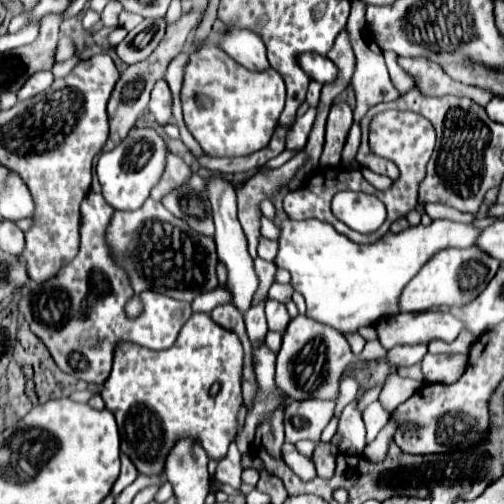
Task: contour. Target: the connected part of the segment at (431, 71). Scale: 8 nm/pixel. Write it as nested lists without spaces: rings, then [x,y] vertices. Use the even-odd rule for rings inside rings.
[[[398,57],[398,65],[412,75],[414,85],[424,91],[424,95],[456,95],[456,97],[468,97],[478,105],[486,105],[492,99],[490,91],[476,89],[476,87],[466,87],[450,77],[440,69],[440,65],[428,61],[428,59],[406,59]]]

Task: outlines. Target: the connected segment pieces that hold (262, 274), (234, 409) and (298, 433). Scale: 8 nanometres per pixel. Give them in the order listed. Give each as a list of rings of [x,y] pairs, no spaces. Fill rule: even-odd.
[[[254,259],[254,267],[256,267],[256,275],[258,275],[260,283],[258,283],[258,289],[256,289],[256,299],[252,299],[252,305],[258,305],[258,303],[268,299],[268,289],[274,283],[276,265],[268,263],[264,259]]]
[[[194,313],[182,327],[176,343],[164,351],[152,351],[136,343],[120,341],[114,349],[112,373],[102,385],[102,399],[106,409],[116,417],[122,453],[126,453],[142,475],[156,475],[164,471],[166,453],[180,437],[192,437],[202,443],[210,459],[224,459],[228,445],[238,431],[238,413],[242,407],[242,343],[236,333],[216,325],[208,313]],[[220,383],[220,391],[210,395],[210,385]]]
[[[306,399],[292,401],[286,407],[286,443],[296,443],[300,439],[310,439],[316,443],[322,429],[332,419],[334,401]]]

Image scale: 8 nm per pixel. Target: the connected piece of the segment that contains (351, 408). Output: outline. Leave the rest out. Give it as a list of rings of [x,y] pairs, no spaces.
[[[356,401],[350,403],[338,421],[338,431],[336,435],[340,437],[338,451],[344,455],[362,455],[366,447],[366,431],[364,431],[364,421],[360,411],[356,409]]]

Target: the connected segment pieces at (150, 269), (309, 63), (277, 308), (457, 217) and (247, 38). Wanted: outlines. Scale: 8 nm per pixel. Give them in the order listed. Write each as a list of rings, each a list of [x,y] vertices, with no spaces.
[[[148,199],[136,211],[116,211],[104,237],[112,247],[112,259],[116,259],[120,267],[128,267],[136,293],[152,289],[172,299],[192,303],[198,293],[218,287],[214,241],[190,229],[188,223],[174,217],[160,201]]]
[[[304,53],[298,59],[300,69],[310,77],[316,79],[320,83],[330,83],[336,79],[336,65],[322,55],[312,55],[312,53]]]
[[[268,299],[264,307],[266,307],[268,329],[272,329],[272,331],[280,331],[280,333],[282,333],[282,331],[286,329],[288,321],[290,321],[290,315],[288,315],[288,311],[286,311],[286,305]]]
[[[426,203],[426,213],[432,219],[450,219],[450,221],[460,221],[460,223],[472,223],[474,221],[474,215],[456,211],[454,207],[444,207],[442,203],[436,203],[436,205],[434,203]]]
[[[230,29],[230,33],[222,39],[220,47],[242,67],[250,71],[266,71],[270,63],[266,59],[266,47],[262,39],[254,31]]]

